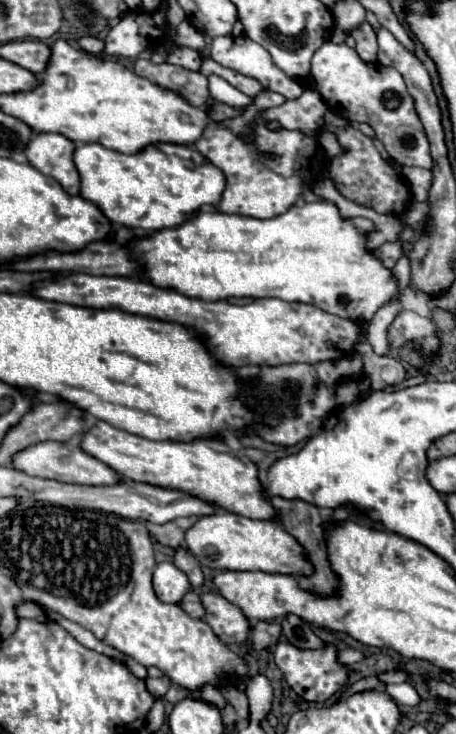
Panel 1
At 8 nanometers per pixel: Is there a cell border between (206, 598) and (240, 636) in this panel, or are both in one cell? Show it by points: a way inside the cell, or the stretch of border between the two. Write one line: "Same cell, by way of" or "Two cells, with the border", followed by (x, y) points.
Same cell, by way of (241, 624)

